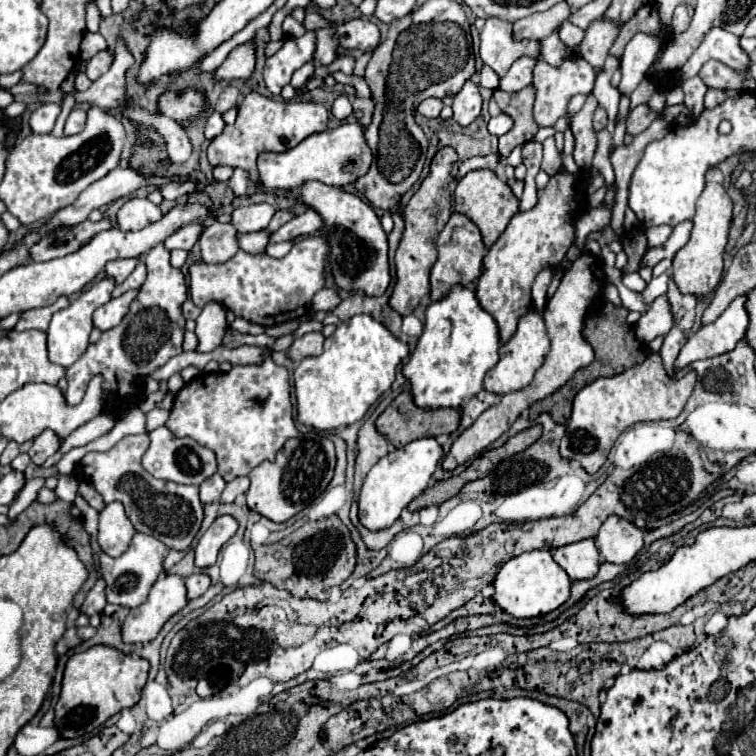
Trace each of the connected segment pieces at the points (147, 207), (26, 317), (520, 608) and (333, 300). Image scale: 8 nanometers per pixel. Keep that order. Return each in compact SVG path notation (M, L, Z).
M131 199L117 213L121 231L143 229L151 223L157 223L161 217L163 217L163 211L159 209L159 205L151 203L149 199Z
M59 297L53 305L47 305L47 307L39 307L39 309L29 309L25 313L21 313L19 317L19 323L15 325L17 331L27 331L27 329L39 329L39 331L47 331L49 323L51 323L51 317L69 307L69 299L67 297Z
M537 549L537 551L529 551L519 557L509 559L499 569L499 573L493 581L493 587L495 587L493 601L503 611L507 611L509 615L513 615L517 619L527 619L527 617L545 615L545 613L557 609L559 605L563 605L569 599L571 581L565 575L565 571L561 571L561 567L557 567L557 563L553 563L553 557L547 549Z
M321 289L321 291L315 293L311 309L315 309L315 311L333 311L339 305L339 301L341 299L339 299L335 289Z

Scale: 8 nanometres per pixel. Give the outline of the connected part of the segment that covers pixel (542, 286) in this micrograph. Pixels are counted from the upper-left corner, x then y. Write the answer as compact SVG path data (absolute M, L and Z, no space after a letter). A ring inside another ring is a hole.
M549 267L549 269L541 271L541 275L537 275L537 279L533 283L533 305L537 311L543 311L543 307L545 307L545 301L547 301L545 291L553 279L553 273L555 273L555 269Z

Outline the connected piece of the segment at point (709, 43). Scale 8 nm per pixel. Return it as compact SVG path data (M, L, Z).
M713 27L707 37L703 39L703 43L697 47L697 51L689 57L689 61L675 73L677 75L677 83L683 85L685 79L695 77L701 69L701 65L709 59L719 59L723 63L729 63L729 67L733 67L735 71L749 67L749 55L739 47L739 37L725 31L723 27Z

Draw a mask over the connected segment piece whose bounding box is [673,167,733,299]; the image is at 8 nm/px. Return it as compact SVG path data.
M713 167L705 177L705 191L697 199L697 213L693 217L693 231L689 243L673 259L673 281L685 295L705 299L721 281L723 275L723 253L727 235L733 219L733 203L723 187L723 173Z

